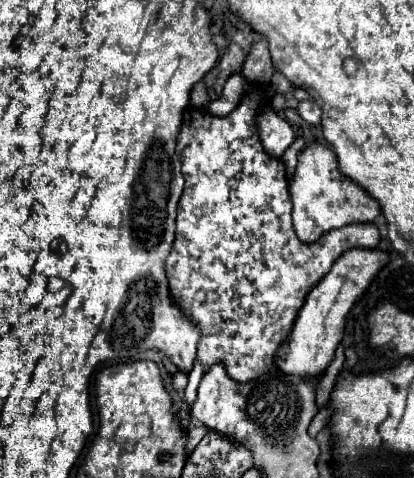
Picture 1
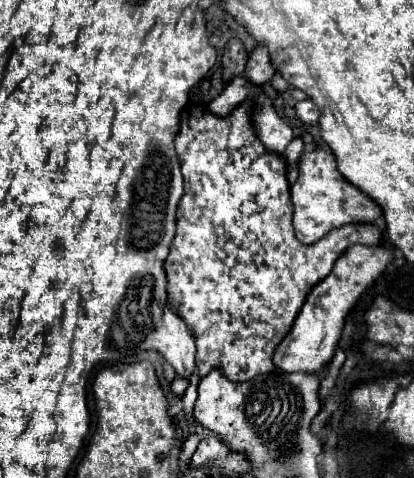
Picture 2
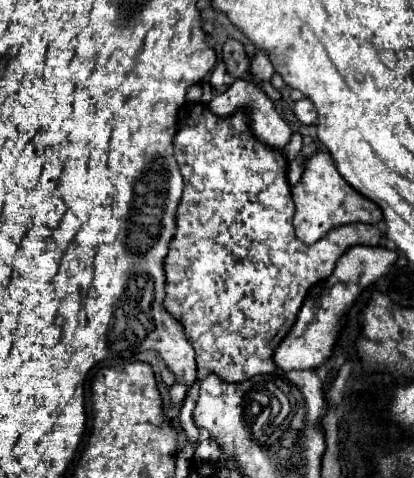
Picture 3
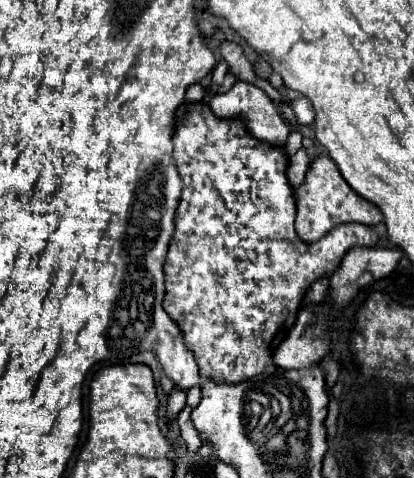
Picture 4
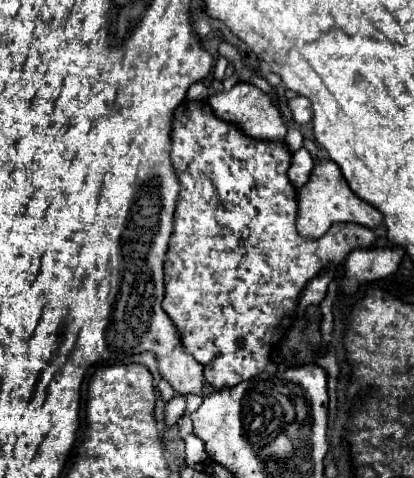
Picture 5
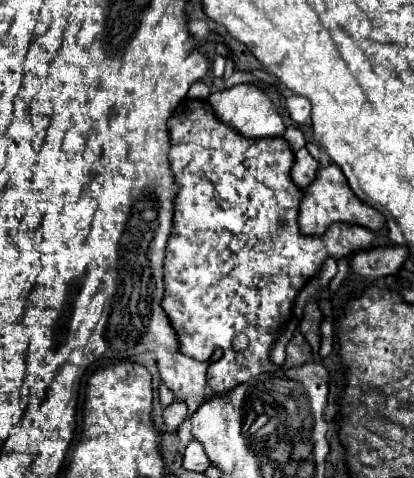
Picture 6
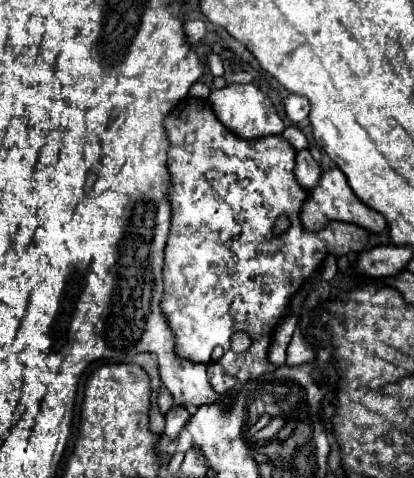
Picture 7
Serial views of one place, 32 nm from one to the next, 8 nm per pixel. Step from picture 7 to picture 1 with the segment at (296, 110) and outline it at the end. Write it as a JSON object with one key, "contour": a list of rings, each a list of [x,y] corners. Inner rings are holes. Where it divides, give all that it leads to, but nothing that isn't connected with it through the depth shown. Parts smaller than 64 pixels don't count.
{"contour":[[[304,100],[304,102],[300,102],[296,110],[298,110],[298,114],[300,114],[300,118],[302,118],[304,122],[308,122],[308,124],[320,124],[322,110],[320,110],[320,106],[318,106],[314,100]]]}

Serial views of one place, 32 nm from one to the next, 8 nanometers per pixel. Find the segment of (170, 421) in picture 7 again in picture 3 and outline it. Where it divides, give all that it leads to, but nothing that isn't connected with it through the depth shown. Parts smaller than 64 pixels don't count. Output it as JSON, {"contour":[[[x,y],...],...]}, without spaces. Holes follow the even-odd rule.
{"contour":[[[174,384],[174,386],[170,388],[170,402],[172,402],[174,408],[180,408],[180,406],[184,404],[186,392],[188,392],[188,388],[182,386],[182,384]]]}

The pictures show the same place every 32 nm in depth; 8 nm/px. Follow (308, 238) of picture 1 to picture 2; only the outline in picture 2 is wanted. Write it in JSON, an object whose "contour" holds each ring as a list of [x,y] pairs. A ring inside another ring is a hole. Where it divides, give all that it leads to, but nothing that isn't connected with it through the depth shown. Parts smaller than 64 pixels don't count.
{"contour":[[[316,148],[314,152],[302,154],[300,158],[300,176],[296,184],[292,184],[292,202],[294,202],[294,228],[296,238],[302,244],[312,244],[320,240],[334,228],[354,222],[368,222],[372,224],[376,218],[382,216],[380,206],[362,194],[356,186],[352,186],[336,168],[336,160],[330,150]]]}

